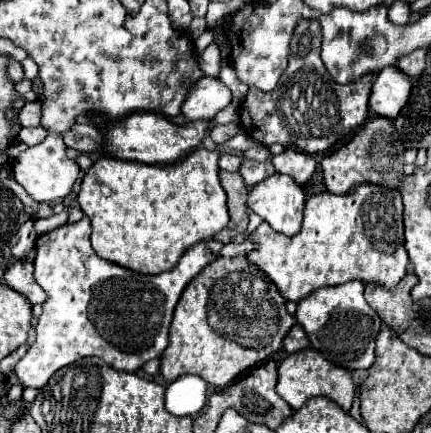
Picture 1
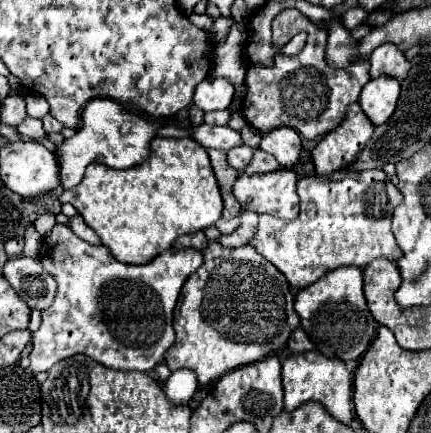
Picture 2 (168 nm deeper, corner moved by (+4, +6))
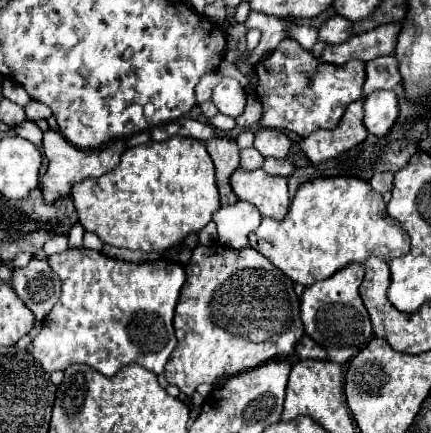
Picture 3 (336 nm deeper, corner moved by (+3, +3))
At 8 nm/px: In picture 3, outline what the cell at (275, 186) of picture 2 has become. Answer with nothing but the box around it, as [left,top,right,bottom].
[230,169,290,221]

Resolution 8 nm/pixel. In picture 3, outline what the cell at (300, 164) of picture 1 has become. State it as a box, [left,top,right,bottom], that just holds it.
[254,129,292,159]

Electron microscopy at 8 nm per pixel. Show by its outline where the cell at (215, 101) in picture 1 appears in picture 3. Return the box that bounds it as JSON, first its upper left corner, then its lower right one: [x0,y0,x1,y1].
[212,77,246,119]

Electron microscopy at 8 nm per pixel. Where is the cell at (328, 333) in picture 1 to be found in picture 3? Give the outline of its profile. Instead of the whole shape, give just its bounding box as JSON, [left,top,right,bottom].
[300,267,374,363]

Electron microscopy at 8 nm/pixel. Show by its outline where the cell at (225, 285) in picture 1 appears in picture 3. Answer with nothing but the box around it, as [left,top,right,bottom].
[164,245,304,395]

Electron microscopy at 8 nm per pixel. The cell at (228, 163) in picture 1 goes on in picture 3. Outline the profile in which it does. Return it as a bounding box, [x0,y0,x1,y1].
[240,147,264,171]

